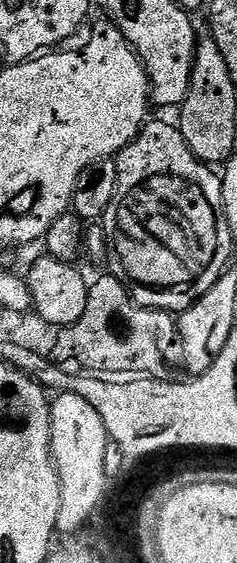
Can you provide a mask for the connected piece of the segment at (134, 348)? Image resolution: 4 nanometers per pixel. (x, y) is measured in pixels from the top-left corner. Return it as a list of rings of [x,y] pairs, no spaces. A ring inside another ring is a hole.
[[[110,275],[90,284],[83,319],[64,326],[58,333],[61,334],[51,352],[54,362],[72,363],[94,375],[157,375],[165,365],[165,353],[161,349],[172,341],[174,344],[179,325],[174,314],[137,304],[130,297],[125,282]]]

